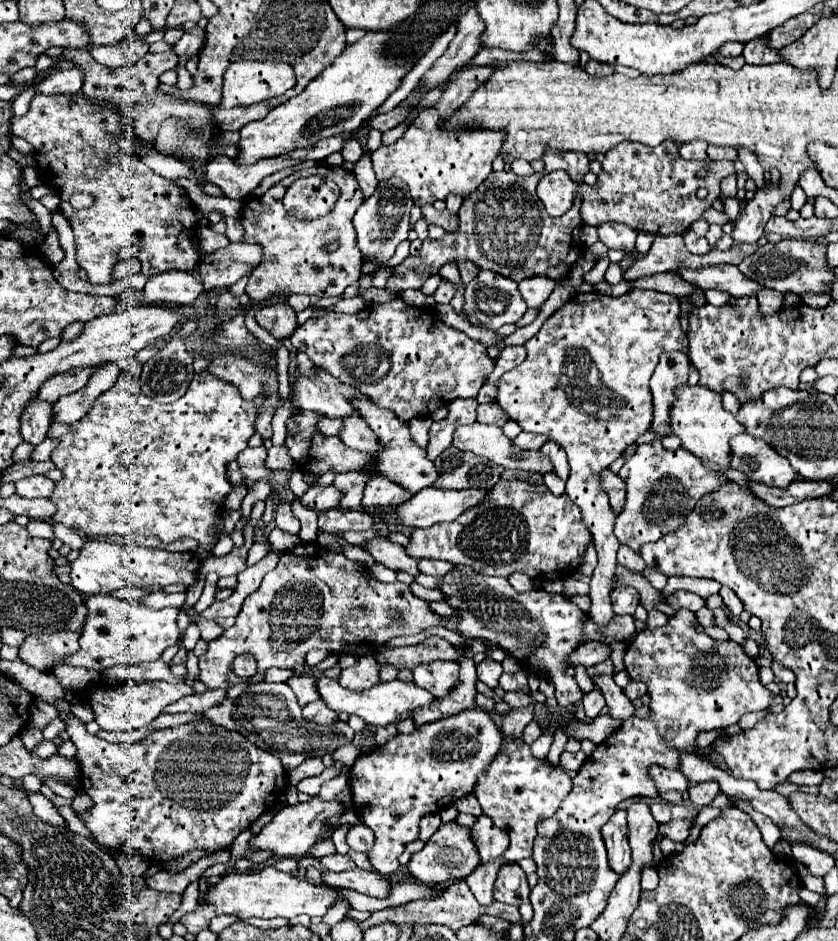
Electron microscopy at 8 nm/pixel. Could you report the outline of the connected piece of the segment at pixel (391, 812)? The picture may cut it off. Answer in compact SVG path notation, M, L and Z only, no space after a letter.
M469 708L463 714L441 718L417 728L413 734L397 734L383 746L375 746L369 754L361 754L349 770L349 784L353 794L353 804L363 824L375 832L375 844L367 858L373 868L389 876L399 868L399 856L411 840L419 838L419 822L427 814L437 814L441 808L473 792L477 774L495 758L503 734L493 722L491 714L481 708Z

